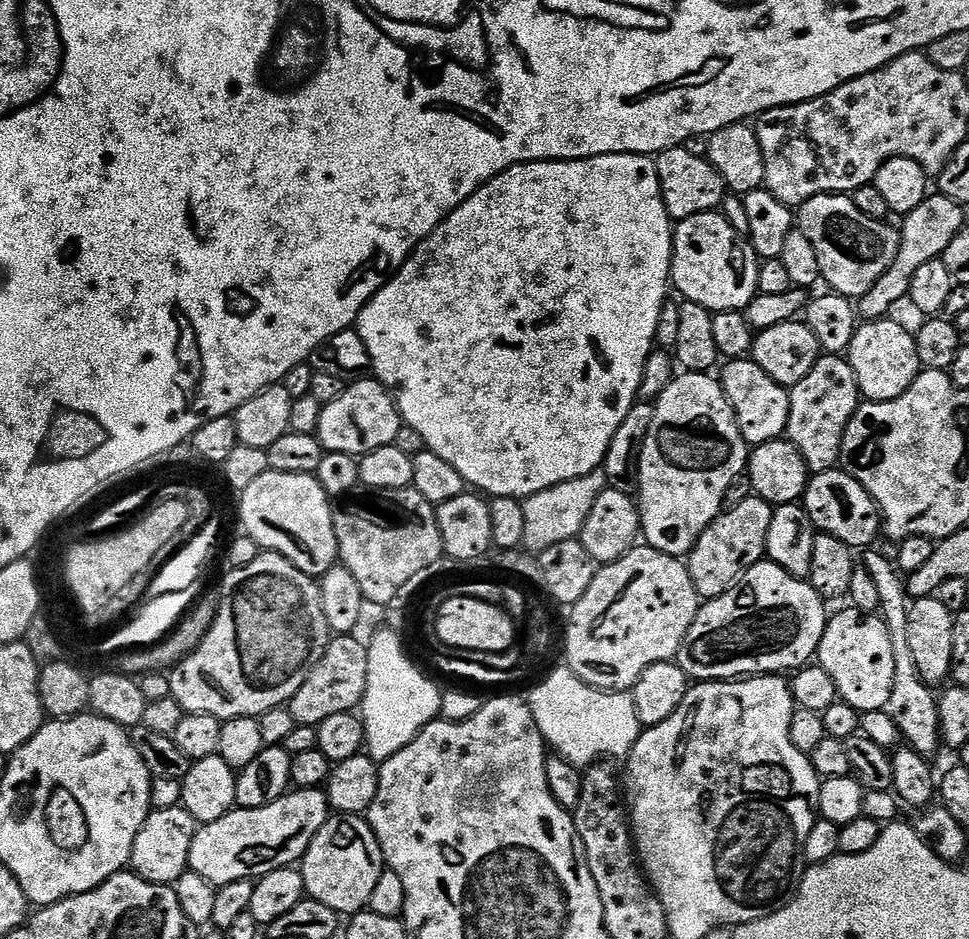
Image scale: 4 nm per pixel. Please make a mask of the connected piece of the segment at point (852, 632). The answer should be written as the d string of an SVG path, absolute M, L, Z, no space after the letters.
M844 608L837 616L835 614L829 615L828 625L822 634L822 642L820 643L820 651L818 653L818 664L833 679L839 699L843 703L849 704L852 708L856 709L858 713L882 712L887 709L888 703L890 702L890 690L894 690L894 642L890 642L890 630L884 625L883 619L879 615L873 614L871 616L870 613L859 612L856 608Z

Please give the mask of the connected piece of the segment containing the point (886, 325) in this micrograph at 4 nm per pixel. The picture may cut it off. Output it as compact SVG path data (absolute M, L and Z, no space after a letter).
M892 319L861 323L846 353L846 359L856 375L861 397L868 402L898 398L916 381L922 371L915 335Z

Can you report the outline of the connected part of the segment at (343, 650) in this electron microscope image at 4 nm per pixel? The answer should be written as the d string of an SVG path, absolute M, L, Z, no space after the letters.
M340 634L329 639L328 647L321 654L314 670L310 670L306 682L302 682L300 689L286 705L297 725L319 726L334 714L351 712L361 707L368 677L368 650L356 638L352 634Z

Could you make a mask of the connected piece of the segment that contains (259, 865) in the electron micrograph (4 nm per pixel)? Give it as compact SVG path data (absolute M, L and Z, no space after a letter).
M298 788L289 791L282 798L278 798L278 802L270 802L270 806L235 807L222 818L218 818L218 822L197 827L196 837L190 846L188 867L199 876L205 876L213 886L259 878L279 868L291 868L297 862L303 861L310 842L318 834L318 830L322 830L329 815L330 805L327 795L318 788Z

